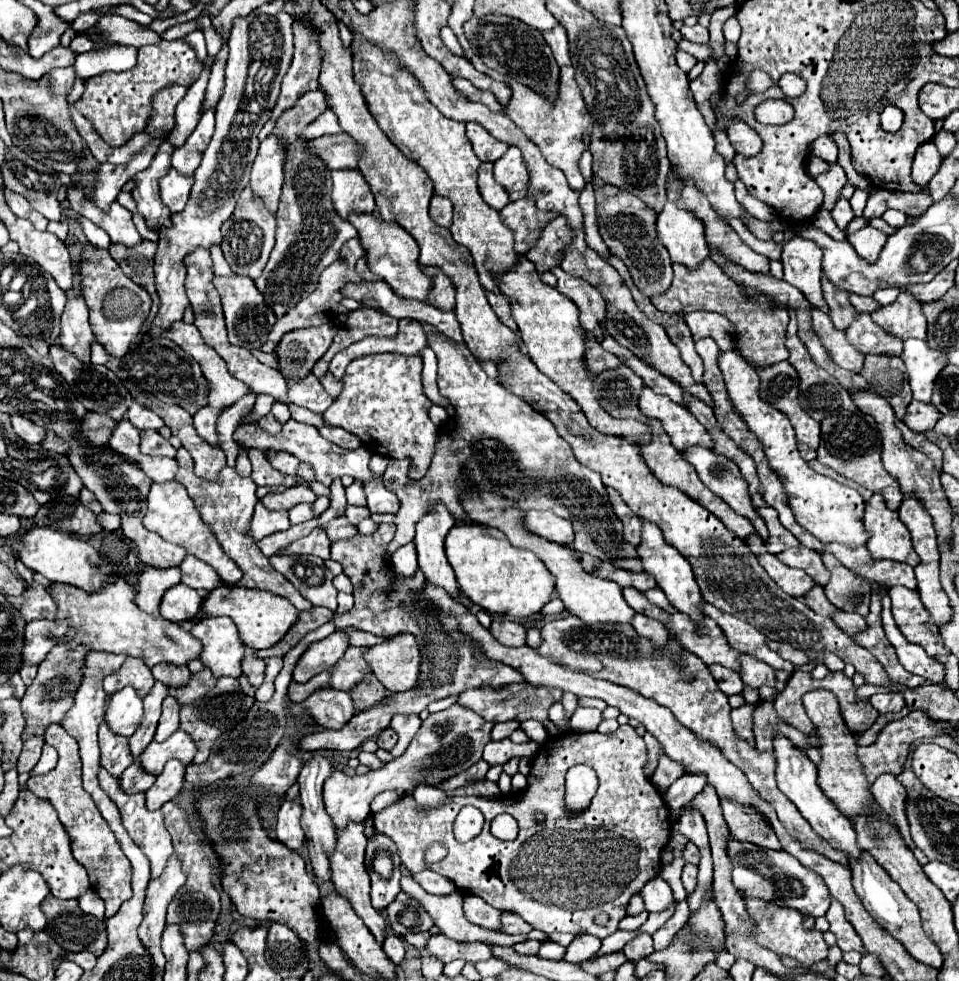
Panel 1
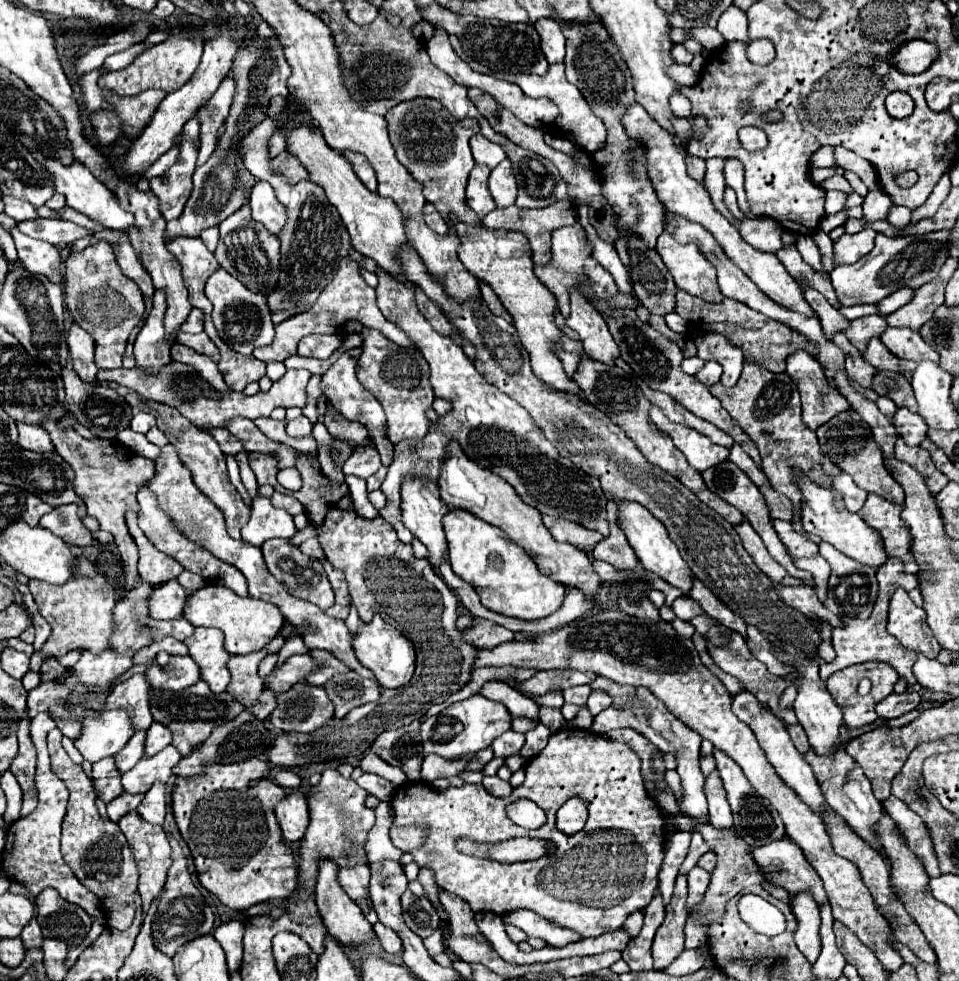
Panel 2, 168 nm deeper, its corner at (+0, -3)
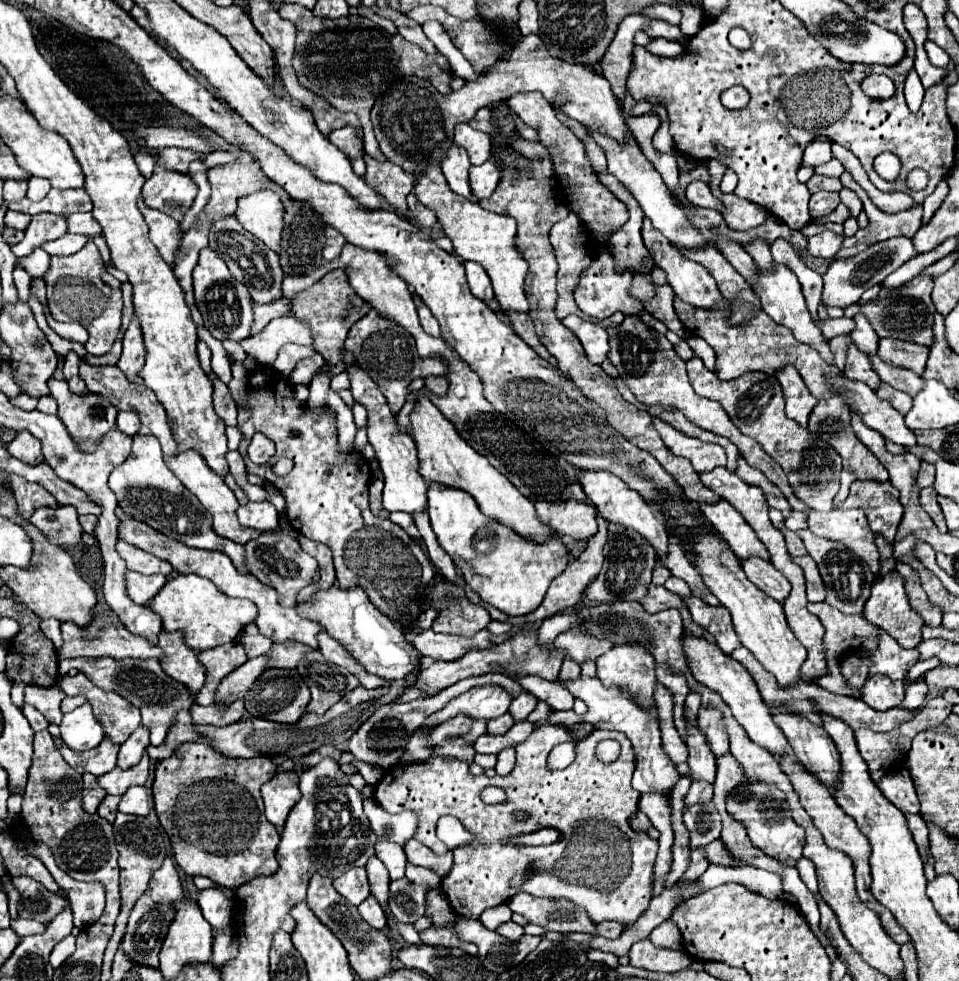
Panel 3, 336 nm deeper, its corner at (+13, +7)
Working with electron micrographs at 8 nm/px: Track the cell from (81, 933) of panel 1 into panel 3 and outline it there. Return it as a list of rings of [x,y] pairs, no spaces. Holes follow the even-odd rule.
[[[28,876],[12,878],[12,884],[20,892],[20,908],[18,914],[22,918],[34,918],[38,922],[50,922],[64,908],[64,900],[44,890],[44,886]]]

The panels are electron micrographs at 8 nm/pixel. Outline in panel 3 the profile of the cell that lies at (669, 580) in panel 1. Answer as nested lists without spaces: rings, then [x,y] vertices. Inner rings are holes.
[[[578,470],[578,480],[588,496],[588,500],[600,510],[600,516],[606,518],[608,522],[616,522],[622,526],[630,526],[638,530],[658,552],[668,550],[668,530],[664,524],[664,516],[648,504],[638,492],[630,490],[618,476],[606,472],[606,470]]]

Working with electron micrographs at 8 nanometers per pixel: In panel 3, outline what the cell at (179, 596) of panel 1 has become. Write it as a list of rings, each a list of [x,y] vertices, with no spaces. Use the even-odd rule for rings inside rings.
[[[126,572],[126,594],[132,598],[132,602],[146,606],[150,598],[166,584],[166,578],[160,574],[154,576],[142,576],[140,572]]]

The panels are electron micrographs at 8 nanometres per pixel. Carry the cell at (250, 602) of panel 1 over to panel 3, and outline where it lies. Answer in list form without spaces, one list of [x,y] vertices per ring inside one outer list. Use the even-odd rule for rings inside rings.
[[[182,574],[176,578],[168,578],[168,584],[162,586],[162,592],[154,596],[148,608],[152,608],[160,616],[164,632],[182,630],[184,640],[190,642],[190,648],[196,648],[198,652],[216,648],[226,642],[234,642],[240,630],[248,622],[254,622],[258,614],[256,606],[250,600],[230,598],[222,594],[208,578],[196,574],[188,574],[188,576]]]

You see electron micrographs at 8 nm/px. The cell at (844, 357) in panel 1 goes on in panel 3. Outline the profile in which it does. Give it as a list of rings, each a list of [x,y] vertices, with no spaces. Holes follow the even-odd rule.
[[[854,344],[848,350],[848,360],[846,360],[844,376],[850,378],[850,380],[866,382],[872,390],[878,390],[878,384],[880,384],[880,378],[878,378],[878,374],[872,368],[870,358],[866,354],[862,354]]]

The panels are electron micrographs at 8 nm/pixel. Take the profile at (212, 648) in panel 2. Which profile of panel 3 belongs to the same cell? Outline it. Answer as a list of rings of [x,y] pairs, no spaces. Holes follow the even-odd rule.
[[[160,632],[158,646],[166,652],[166,660],[160,660],[162,670],[170,678],[186,684],[196,696],[204,684],[204,666],[196,660],[196,652],[184,644],[182,632]]]

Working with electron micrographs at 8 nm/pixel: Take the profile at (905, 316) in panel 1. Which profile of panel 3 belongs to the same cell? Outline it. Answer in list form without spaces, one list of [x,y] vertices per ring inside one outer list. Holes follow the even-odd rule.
[[[880,340],[878,348],[878,358],[882,358],[890,366],[898,368],[910,368],[918,376],[924,372],[926,358],[928,358],[928,348],[918,346],[912,342],[900,342],[900,340]]]

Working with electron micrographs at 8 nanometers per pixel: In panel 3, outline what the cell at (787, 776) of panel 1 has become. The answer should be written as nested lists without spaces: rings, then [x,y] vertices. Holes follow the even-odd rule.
[[[682,634],[682,652],[690,664],[692,676],[696,676],[696,680],[702,686],[706,686],[712,692],[716,692],[718,696],[722,696],[722,700],[730,706],[734,718],[746,730],[746,734],[750,736],[750,740],[754,744],[766,748],[776,758],[792,752],[788,740],[782,736],[782,730],[774,724],[770,708],[766,708],[766,704],[758,692],[758,686],[754,684],[754,678],[748,674],[748,670],[742,664],[732,660],[728,654],[724,654],[716,644],[710,644],[704,638],[690,636],[690,634]]]

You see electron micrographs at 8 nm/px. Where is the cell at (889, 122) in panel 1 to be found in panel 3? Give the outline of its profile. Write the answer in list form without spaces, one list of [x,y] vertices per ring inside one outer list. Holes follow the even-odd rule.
[[[870,74],[862,80],[860,84],[862,92],[868,96],[868,98],[892,98],[894,96],[894,84],[888,76],[882,76],[882,74]]]

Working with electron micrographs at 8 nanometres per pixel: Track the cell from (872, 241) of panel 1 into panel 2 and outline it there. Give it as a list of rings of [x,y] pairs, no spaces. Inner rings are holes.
[[[871,228],[861,230],[859,234],[843,234],[839,238],[839,242],[833,244],[835,250],[835,264],[853,264],[859,258],[863,258],[865,254],[869,254],[873,250],[873,242],[875,242],[877,232]]]

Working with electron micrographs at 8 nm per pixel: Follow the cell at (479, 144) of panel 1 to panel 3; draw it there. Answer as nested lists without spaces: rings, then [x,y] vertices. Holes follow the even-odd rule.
[[[456,124],[456,128],[454,128],[454,142],[468,152],[470,162],[474,166],[484,164],[490,158],[490,154],[492,154],[490,140],[492,140],[490,134],[474,130],[468,124]]]

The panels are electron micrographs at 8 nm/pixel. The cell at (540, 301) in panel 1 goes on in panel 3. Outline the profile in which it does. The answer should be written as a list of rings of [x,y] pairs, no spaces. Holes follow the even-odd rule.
[[[436,164],[426,168],[426,172],[422,172],[422,176],[416,176],[414,194],[424,206],[428,206],[430,210],[436,212],[444,234],[454,244],[456,256],[484,266],[484,270],[488,272],[488,276],[492,280],[494,294],[496,294],[500,308],[528,312],[528,300],[524,296],[524,278],[526,278],[528,264],[514,244],[516,242],[516,222],[510,216],[488,212],[478,202],[462,200],[462,196],[458,196],[456,192],[450,192],[446,178],[442,176],[440,166],[436,166]]]

